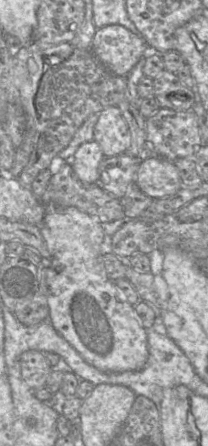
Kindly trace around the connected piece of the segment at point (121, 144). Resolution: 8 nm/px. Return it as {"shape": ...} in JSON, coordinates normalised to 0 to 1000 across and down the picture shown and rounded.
{"shape":[[[519,238],[476,253],[452,285],[452,314],[505,352],[596,345],[630,325],[630,298],[577,242]]]}

